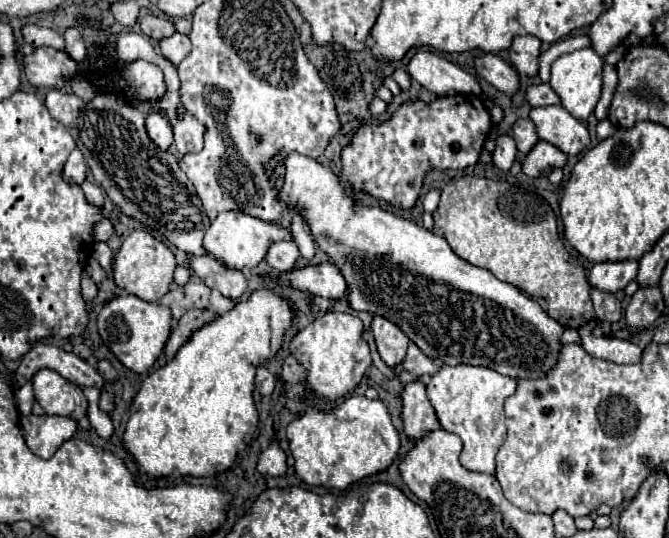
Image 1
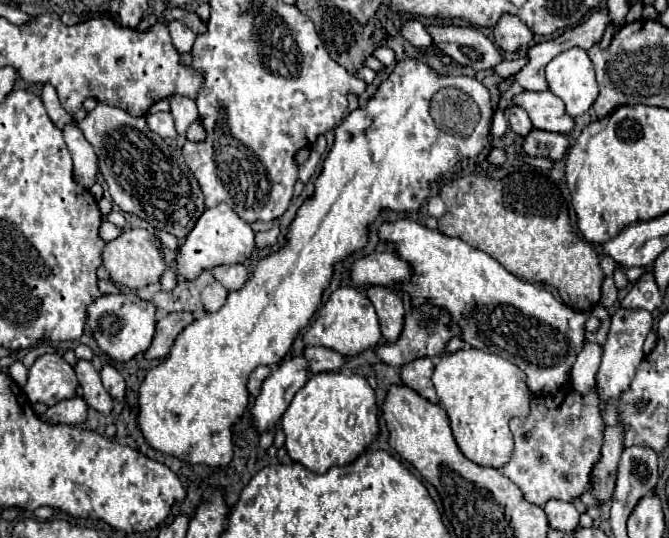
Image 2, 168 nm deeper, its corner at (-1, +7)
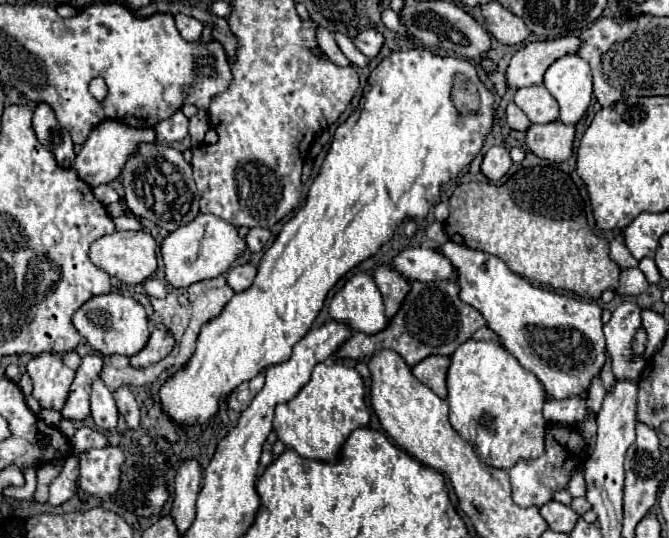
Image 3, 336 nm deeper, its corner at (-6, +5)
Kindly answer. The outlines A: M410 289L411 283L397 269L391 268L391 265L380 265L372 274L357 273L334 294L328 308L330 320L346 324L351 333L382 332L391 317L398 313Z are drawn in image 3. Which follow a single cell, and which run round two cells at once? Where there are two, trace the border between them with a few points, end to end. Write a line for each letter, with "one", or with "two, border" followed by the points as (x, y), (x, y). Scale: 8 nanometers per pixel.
A: two, border (372, 274), (373, 282), (382, 298), (384, 314), (388, 321)

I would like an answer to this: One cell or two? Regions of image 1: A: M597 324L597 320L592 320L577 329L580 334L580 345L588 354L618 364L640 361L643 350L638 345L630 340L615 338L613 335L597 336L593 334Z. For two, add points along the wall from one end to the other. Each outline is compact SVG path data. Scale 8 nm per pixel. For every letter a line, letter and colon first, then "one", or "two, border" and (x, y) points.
A: one

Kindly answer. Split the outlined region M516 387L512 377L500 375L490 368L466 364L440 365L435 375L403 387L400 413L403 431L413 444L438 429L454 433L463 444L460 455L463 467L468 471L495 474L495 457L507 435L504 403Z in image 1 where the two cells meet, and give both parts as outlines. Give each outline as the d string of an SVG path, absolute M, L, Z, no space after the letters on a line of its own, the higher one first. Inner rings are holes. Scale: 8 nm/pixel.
M459 364L440 365L438 372L426 377L424 382L441 429L454 433L462 441L460 463L463 467L468 471L495 474L495 457L507 435L504 403L515 392L516 381L490 368Z
M417 380L406 384L401 391L403 407L400 415L403 419L403 431L410 442L428 437L433 431L441 429L440 422L428 396L424 380Z

